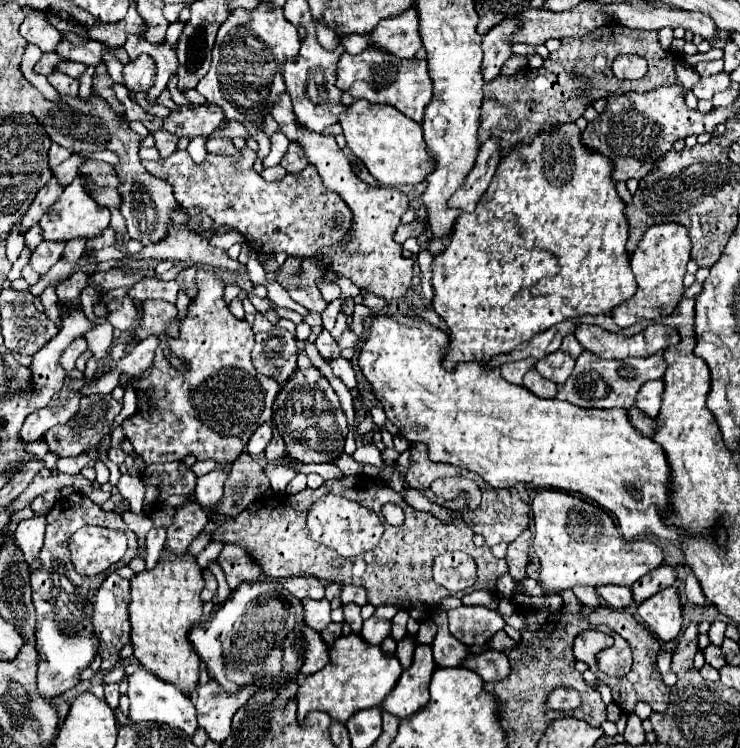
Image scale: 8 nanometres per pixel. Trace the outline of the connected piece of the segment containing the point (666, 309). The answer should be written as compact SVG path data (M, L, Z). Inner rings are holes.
M667 222L667 224L647 228L635 252L631 254L631 270L637 278L639 288L635 296L627 300L627 304L621 304L611 314L619 328L631 328L645 320L655 322L659 318L667 318L673 314L679 300L683 298L683 276L687 274L685 268L687 268L687 262L691 260L689 252L691 252L691 240L683 226L675 222Z

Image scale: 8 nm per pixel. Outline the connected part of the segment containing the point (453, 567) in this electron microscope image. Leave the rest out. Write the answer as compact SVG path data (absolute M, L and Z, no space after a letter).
M447 552L435 558L433 578L451 592L465 590L475 584L475 560L465 552Z

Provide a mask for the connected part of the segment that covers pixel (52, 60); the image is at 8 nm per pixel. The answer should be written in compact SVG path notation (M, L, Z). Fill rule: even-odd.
M51 52L51 54L43 54L41 56L41 60L37 62L37 66L35 66L35 72L37 74L49 74L49 72L53 72L55 70L55 64L59 62L61 58L59 56L55 56L55 52Z

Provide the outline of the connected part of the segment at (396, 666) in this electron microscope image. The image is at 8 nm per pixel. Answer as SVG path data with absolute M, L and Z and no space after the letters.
M351 632L349 636L339 636L329 646L329 664L319 672L305 676L299 684L295 700L299 704L299 720L311 710L323 710L333 720L345 724L357 710L381 706L383 698L393 690L403 668L395 654L385 654L381 646L367 644L361 634Z

